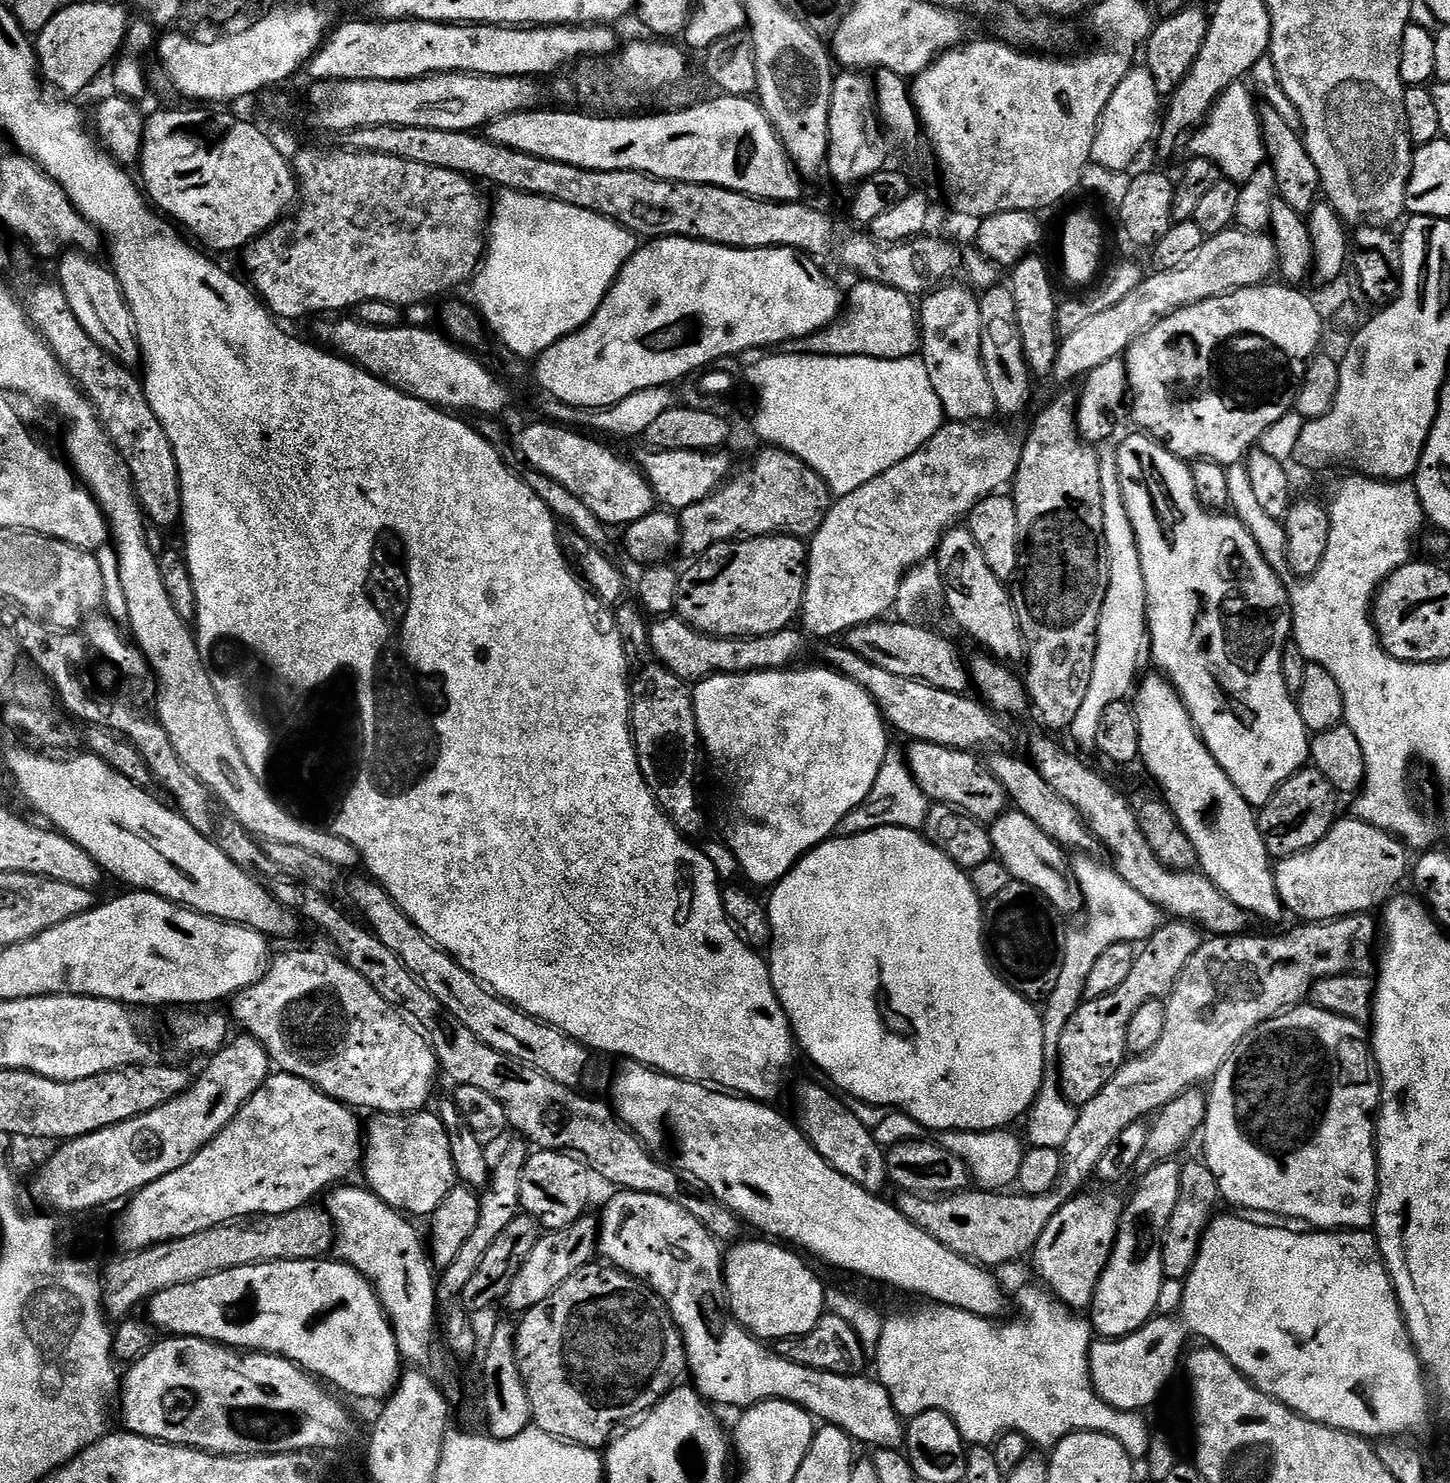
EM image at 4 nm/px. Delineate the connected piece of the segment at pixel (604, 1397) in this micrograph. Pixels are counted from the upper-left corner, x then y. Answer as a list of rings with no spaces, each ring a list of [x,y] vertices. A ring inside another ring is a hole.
[[[591,1262],[584,1268],[577,1270],[572,1277],[562,1282],[554,1290],[552,1296],[546,1298],[546,1302],[538,1302],[538,1306],[523,1313],[519,1320],[516,1330],[516,1358],[532,1407],[531,1423],[546,1434],[569,1444],[581,1444],[584,1448],[597,1450],[603,1449],[617,1435],[616,1427],[619,1424],[625,1423],[624,1425],[627,1425],[629,1422],[639,1421],[641,1417],[651,1412],[667,1392],[671,1392],[673,1388],[677,1387],[678,1382],[683,1381],[680,1380],[683,1376],[685,1379],[688,1372],[688,1355],[684,1349],[684,1339],[666,1306],[666,1302],[662,1302],[659,1294],[648,1287],[644,1281],[604,1262]]]

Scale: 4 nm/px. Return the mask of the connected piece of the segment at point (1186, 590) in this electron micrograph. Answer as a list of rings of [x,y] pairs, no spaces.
[[[1136,434],[1140,436],[1128,436],[1121,442],[1120,448],[1115,449],[1116,465],[1118,466],[1118,474],[1120,475],[1120,493],[1124,499],[1124,505],[1128,511],[1128,517],[1132,523],[1132,529],[1136,535],[1136,549],[1140,555],[1140,569],[1142,570],[1142,578],[1146,578],[1146,598],[1148,599],[1148,636],[1150,637],[1150,656],[1156,659],[1156,664],[1161,673],[1168,677],[1168,681],[1176,687],[1176,692],[1184,699],[1186,710],[1190,714],[1190,718],[1194,722],[1194,726],[1200,732],[1200,736],[1204,740],[1205,746],[1210,750],[1210,754],[1214,754],[1214,758],[1218,762],[1218,766],[1222,766],[1222,770],[1226,770],[1226,774],[1230,778],[1230,782],[1234,782],[1234,786],[1238,786],[1238,790],[1242,794],[1242,798],[1246,798],[1246,802],[1253,806],[1262,806],[1272,795],[1280,789],[1281,784],[1284,784],[1301,768],[1305,767],[1310,760],[1310,733],[1304,727],[1302,718],[1296,709],[1296,701],[1293,693],[1289,692],[1286,682],[1282,678],[1282,654],[1284,653],[1284,645],[1289,643],[1292,634],[1292,600],[1288,597],[1288,588],[1286,584],[1280,581],[1278,573],[1272,569],[1270,561],[1264,557],[1264,552],[1260,549],[1260,544],[1254,537],[1248,533],[1248,528],[1236,516],[1224,516],[1228,514],[1221,514],[1216,510],[1209,510],[1204,507],[1202,502],[1198,502],[1198,494],[1194,494],[1194,478],[1192,477],[1192,469],[1185,461],[1181,460],[1179,456],[1175,456],[1170,450],[1166,450],[1162,444],[1152,439],[1147,434]]]

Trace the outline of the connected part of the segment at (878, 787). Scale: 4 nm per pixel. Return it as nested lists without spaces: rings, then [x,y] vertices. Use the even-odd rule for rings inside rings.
[[[889,754],[884,759],[882,770],[878,770],[878,778],[874,781],[874,790],[868,795],[858,807],[846,818],[842,818],[838,829],[839,835],[857,836],[870,830],[879,828],[914,828],[923,829],[930,802],[926,794],[918,786],[918,782],[910,774],[908,765],[903,755]]]

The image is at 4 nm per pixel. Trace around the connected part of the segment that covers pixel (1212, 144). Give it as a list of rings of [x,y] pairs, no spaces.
[[[1231,84],[1218,97],[1206,123],[1191,137],[1193,140],[1190,150],[1192,156],[1204,156],[1214,162],[1227,179],[1235,180],[1239,185],[1244,184],[1250,174],[1254,174],[1254,170],[1266,163],[1258,104],[1252,101],[1253,89],[1245,84]]]

